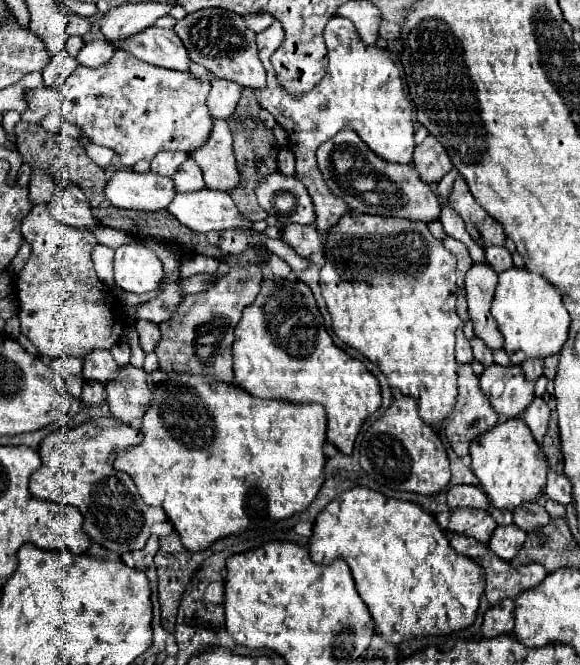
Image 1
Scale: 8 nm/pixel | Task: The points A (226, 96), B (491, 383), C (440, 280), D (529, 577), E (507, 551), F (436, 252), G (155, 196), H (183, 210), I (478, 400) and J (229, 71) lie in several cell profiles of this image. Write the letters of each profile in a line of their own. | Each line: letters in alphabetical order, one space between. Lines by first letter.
A
B
C F
D
E
G
H
I
J

